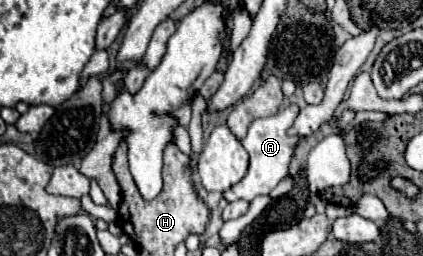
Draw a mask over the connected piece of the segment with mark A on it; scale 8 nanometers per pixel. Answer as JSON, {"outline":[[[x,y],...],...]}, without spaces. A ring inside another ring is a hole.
{"outline":[[[288,105],[284,107],[282,111],[278,111],[276,115],[272,117],[266,117],[266,119],[256,119],[250,127],[248,127],[248,135],[242,139],[242,145],[246,147],[246,151],[250,153],[250,167],[248,167],[248,173],[246,177],[236,183],[232,189],[228,189],[224,193],[224,199],[226,201],[238,201],[238,199],[246,199],[246,201],[252,201],[254,197],[258,195],[268,195],[286,175],[288,175],[288,165],[290,165],[290,159],[294,157],[296,153],[296,147],[300,143],[300,137],[298,135],[290,135],[290,127],[294,125],[294,119],[298,117],[300,113],[300,107],[298,105]]]}

